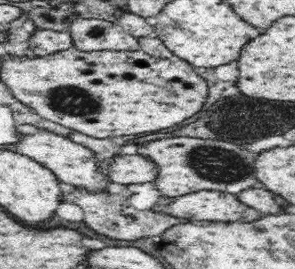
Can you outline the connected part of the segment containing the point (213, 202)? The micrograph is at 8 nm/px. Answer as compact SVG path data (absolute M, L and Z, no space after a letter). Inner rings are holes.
M219 191L189 192L185 196L165 200L163 212L191 222L257 220L263 216L261 212L241 204L237 196Z

